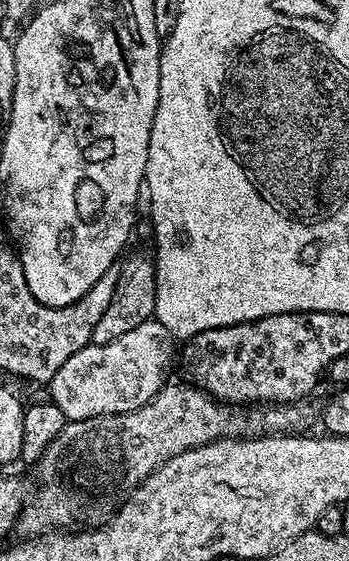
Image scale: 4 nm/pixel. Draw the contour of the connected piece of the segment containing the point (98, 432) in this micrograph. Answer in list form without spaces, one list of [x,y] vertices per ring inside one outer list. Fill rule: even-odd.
[[[185,381],[175,386],[163,385],[154,398],[135,411],[116,415],[100,415],[90,419],[67,421],[66,427],[44,448],[38,458],[34,478],[38,487],[32,490],[32,497],[23,505],[16,523],[17,533],[22,536],[37,536],[43,532],[58,532],[63,528],[93,528],[101,526],[114,517],[115,510],[130,491],[135,490],[157,466],[167,462],[180,452],[197,446],[206,446],[219,438],[245,440],[255,436],[298,436],[310,425],[317,423],[319,411],[314,410],[313,401],[283,402],[281,404],[227,404],[219,402]]]

